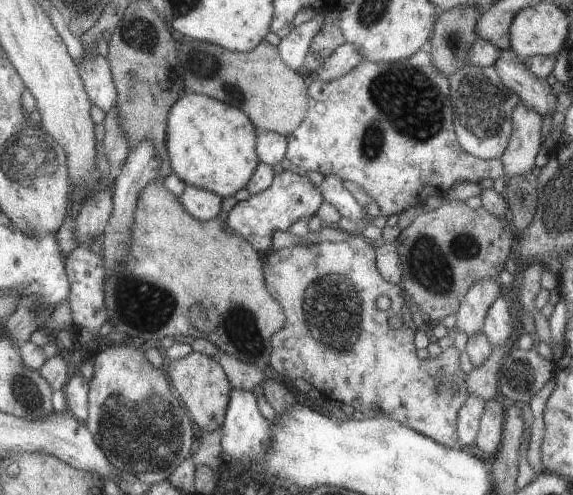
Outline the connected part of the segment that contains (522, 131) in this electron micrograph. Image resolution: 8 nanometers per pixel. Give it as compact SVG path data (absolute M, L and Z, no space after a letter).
M519 102L513 108L511 118L512 135L509 146L500 158L506 177L537 171L535 156L542 149L541 128L543 128L543 122L541 114L535 112L535 108L525 106L525 102Z

